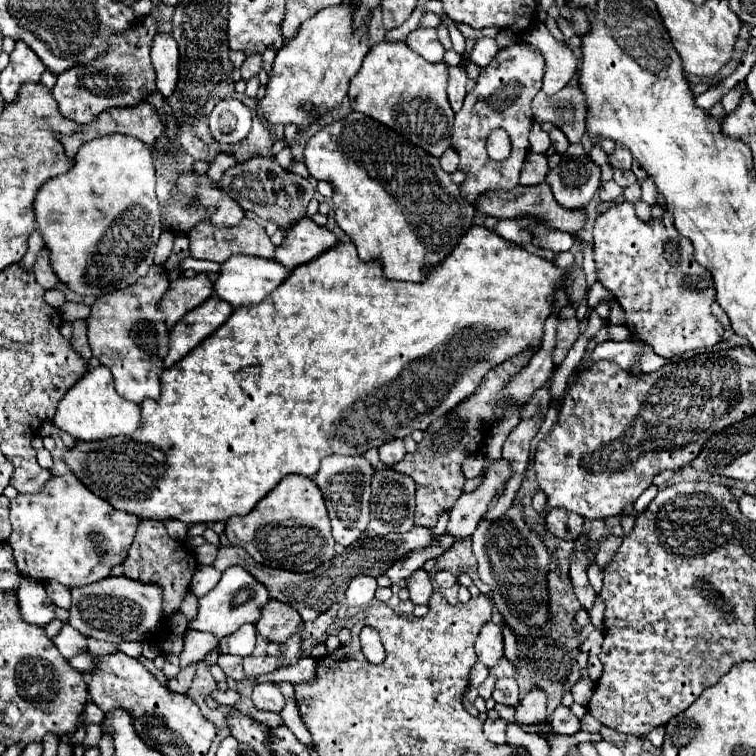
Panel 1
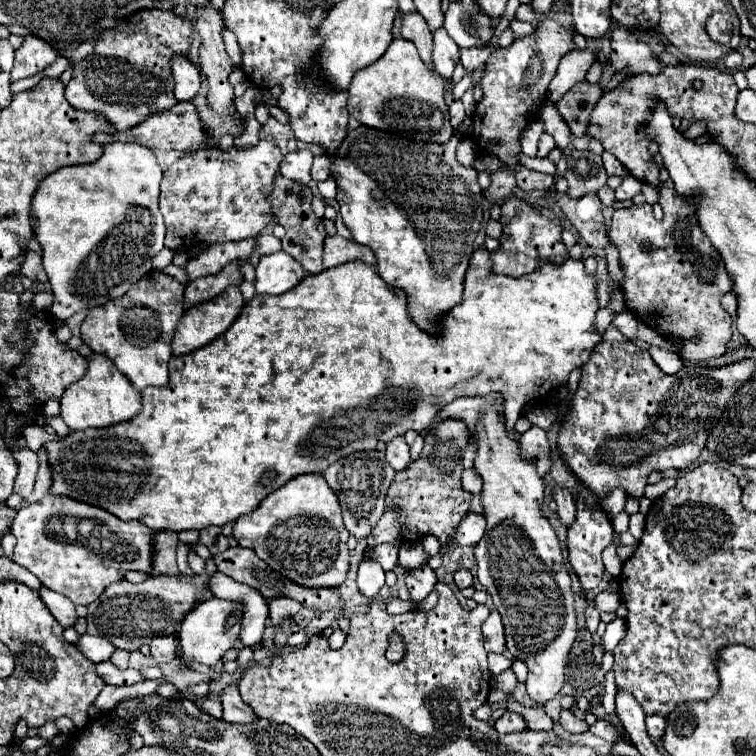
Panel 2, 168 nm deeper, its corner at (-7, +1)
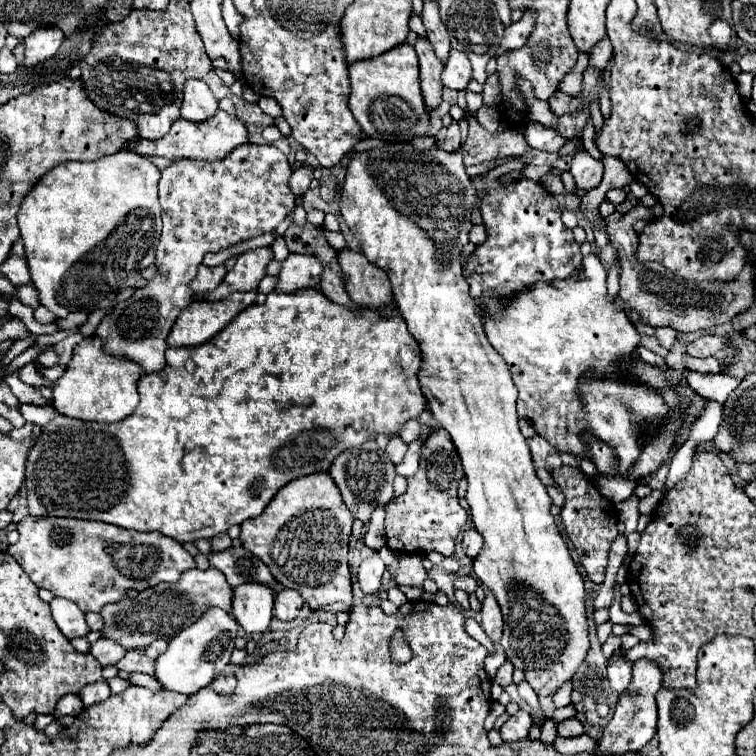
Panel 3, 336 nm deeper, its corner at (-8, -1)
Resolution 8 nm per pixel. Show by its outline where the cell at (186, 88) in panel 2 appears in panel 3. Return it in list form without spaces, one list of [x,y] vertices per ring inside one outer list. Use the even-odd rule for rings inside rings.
[[[188,80],[184,84],[182,118],[190,122],[204,122],[218,110],[218,100],[202,80]]]

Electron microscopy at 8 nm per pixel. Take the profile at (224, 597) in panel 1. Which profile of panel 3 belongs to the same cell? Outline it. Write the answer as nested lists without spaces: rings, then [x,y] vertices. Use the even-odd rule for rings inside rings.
[[[210,608],[198,622],[184,628],[168,644],[168,650],[156,658],[154,678],[164,690],[174,690],[184,696],[196,694],[200,688],[210,686],[210,682],[222,672],[230,662],[234,650],[234,640],[238,636],[236,620],[220,608]]]

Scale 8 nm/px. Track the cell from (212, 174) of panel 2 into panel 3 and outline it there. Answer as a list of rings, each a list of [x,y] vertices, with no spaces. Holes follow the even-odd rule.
[[[242,144],[242,146],[238,146],[226,160],[220,160],[220,162],[176,160],[176,162],[172,162],[172,166],[168,166],[166,170],[162,170],[162,178],[160,178],[160,206],[162,206],[162,222],[164,222],[164,228],[162,228],[162,234],[160,234],[160,242],[158,242],[158,246],[156,246],[156,260],[154,260],[158,272],[156,272],[156,276],[154,276],[144,288],[140,288],[140,290],[134,292],[134,298],[130,298],[130,300],[136,300],[136,304],[120,304],[112,314],[104,316],[104,320],[100,322],[100,326],[98,326],[98,330],[96,330],[96,336],[104,342],[106,352],[108,352],[108,354],[114,354],[114,356],[126,356],[126,358],[138,362],[138,364],[144,368],[146,374],[162,370],[162,368],[166,366],[164,352],[166,352],[166,348],[168,348],[168,344],[166,344],[168,332],[170,332],[172,324],[176,322],[178,314],[180,314],[180,312],[192,302],[192,298],[194,298],[194,292],[190,290],[190,282],[192,282],[192,278],[196,276],[198,266],[202,264],[204,254],[208,254],[208,252],[218,252],[218,250],[222,250],[222,248],[234,246],[234,244],[238,244],[240,240],[248,240],[248,238],[262,236],[262,234],[266,234],[266,232],[274,232],[276,226],[294,210],[294,194],[290,192],[290,186],[288,186],[290,176],[292,176],[292,168],[290,168],[286,156],[284,156],[276,146],[256,146],[256,144]]]

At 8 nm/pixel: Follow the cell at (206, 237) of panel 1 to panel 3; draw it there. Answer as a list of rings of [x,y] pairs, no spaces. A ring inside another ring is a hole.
[[[200,266],[196,278],[192,280],[192,290],[194,292],[210,292],[214,290],[224,278],[224,266],[216,266],[216,268],[208,268],[208,266]]]

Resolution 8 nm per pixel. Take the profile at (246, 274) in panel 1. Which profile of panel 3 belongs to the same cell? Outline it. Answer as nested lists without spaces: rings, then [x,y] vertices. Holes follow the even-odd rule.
[[[290,254],[282,262],[282,272],[278,274],[276,290],[290,294],[306,288],[318,288],[322,272],[324,272],[324,266],[316,256]]]

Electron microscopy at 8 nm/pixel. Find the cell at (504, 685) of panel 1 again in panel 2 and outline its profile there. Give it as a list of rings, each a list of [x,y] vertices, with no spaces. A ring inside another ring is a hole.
[[[513,670],[501,672],[499,676],[495,676],[495,680],[497,680],[497,688],[499,690],[503,690],[505,694],[513,694],[513,690],[517,686],[517,676],[513,674]]]

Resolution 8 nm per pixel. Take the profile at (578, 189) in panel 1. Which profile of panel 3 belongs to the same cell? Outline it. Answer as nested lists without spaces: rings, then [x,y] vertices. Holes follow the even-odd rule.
[[[580,150],[572,158],[570,172],[574,176],[578,190],[592,190],[602,180],[604,166],[600,160],[594,160],[586,150]]]

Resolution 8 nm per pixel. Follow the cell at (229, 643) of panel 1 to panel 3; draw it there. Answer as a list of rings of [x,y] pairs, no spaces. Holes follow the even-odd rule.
[[[256,582],[240,584],[234,588],[232,614],[246,634],[264,632],[270,626],[274,604],[274,590]]]

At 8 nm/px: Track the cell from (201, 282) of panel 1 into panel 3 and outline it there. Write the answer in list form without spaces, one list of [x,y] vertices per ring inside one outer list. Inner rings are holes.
[[[256,248],[238,256],[234,268],[226,274],[220,286],[214,292],[210,292],[210,300],[226,298],[232,292],[256,290],[260,280],[266,276],[266,266],[270,264],[272,258],[274,258],[272,248]]]

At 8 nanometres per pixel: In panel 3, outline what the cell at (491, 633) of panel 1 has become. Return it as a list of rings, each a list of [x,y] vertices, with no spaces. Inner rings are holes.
[[[488,590],[486,592],[486,600],[482,602],[482,628],[484,632],[490,636],[492,642],[500,642],[500,636],[502,636],[502,612],[500,612],[500,606],[494,598],[494,594]]]

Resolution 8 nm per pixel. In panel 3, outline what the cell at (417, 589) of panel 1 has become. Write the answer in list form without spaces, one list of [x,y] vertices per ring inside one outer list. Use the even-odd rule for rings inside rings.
[[[404,554],[400,556],[400,566],[394,574],[394,580],[398,586],[422,586],[428,578],[422,558],[418,554]]]

